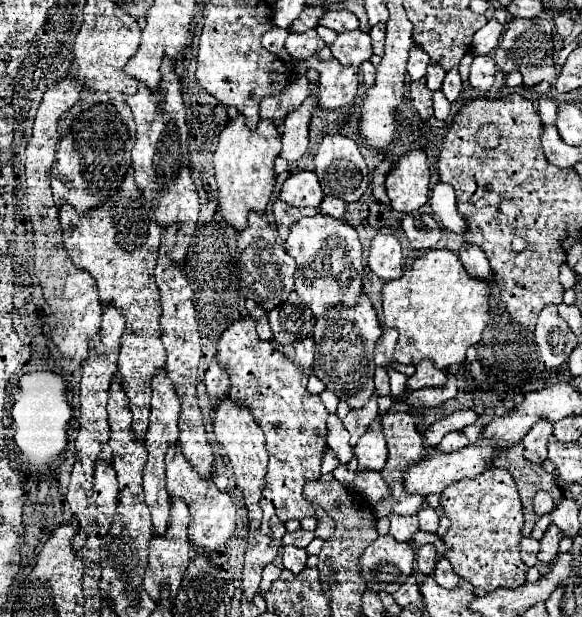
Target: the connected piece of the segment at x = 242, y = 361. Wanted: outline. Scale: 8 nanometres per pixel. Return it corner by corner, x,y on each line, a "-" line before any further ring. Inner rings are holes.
241,319
233,323
223,337
217,341
217,357
229,371
231,389
229,397
245,403
261,425
267,439
267,473
265,487
261,491
263,508
263,529
267,519
277,515
281,521
303,519
305,515
315,515
311,503
303,497
303,485
307,481
317,481
321,477
321,457
327,449
327,409
319,395
307,391
307,375
285,357
279,349
274,349
269,341
261,341
253,319
-
271,503
273,507
267,507

